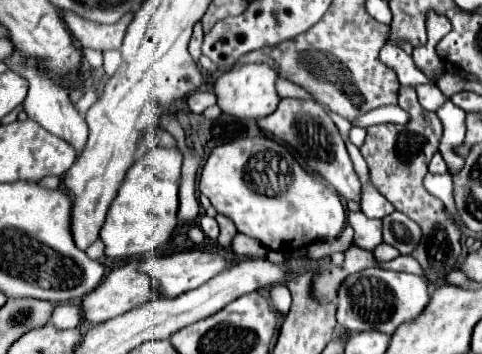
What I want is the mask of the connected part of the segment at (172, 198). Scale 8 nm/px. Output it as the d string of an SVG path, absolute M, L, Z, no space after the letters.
M154 148L146 152L128 170L118 196L114 198L106 224L100 230L100 240L110 258L130 258L156 250L164 244L176 228L178 212L178 186L182 176L182 152L176 148Z

